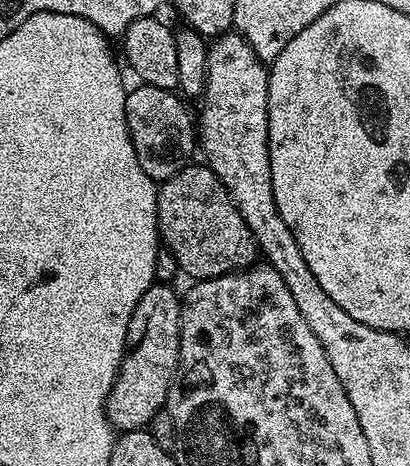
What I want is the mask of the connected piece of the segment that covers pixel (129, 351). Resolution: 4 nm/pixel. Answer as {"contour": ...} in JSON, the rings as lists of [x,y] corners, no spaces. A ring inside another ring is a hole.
{"contour":[[[154,282],[146,290],[144,297],[138,302],[134,314],[130,318],[130,326],[126,334],[126,351],[120,363],[120,372],[116,375],[114,386],[110,390],[104,409],[108,412],[108,420],[117,433],[144,430],[151,425],[152,419],[168,403],[168,391],[176,376],[176,367],[180,361],[180,302],[172,284]]]}

